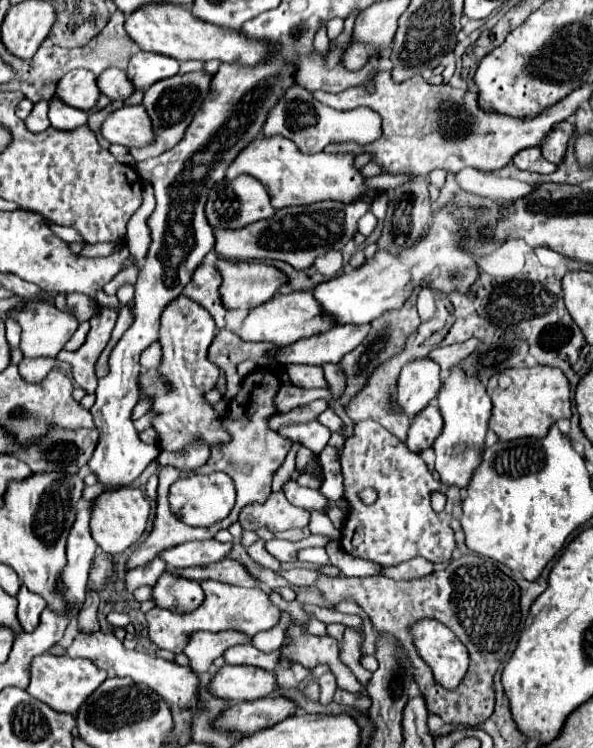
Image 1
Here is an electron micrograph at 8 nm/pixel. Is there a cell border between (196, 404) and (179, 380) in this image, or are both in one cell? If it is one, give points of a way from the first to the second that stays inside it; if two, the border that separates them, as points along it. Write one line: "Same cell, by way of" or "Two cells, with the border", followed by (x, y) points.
Same cell, by way of (187, 405)

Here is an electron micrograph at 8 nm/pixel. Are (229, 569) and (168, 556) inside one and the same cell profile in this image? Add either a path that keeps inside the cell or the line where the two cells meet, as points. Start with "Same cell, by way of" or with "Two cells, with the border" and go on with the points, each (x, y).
Two cells, with the border (170, 570), (190, 569), (190, 567), (208, 566), (211, 565), (213, 562), (220, 562), (221, 560), (226, 559)

